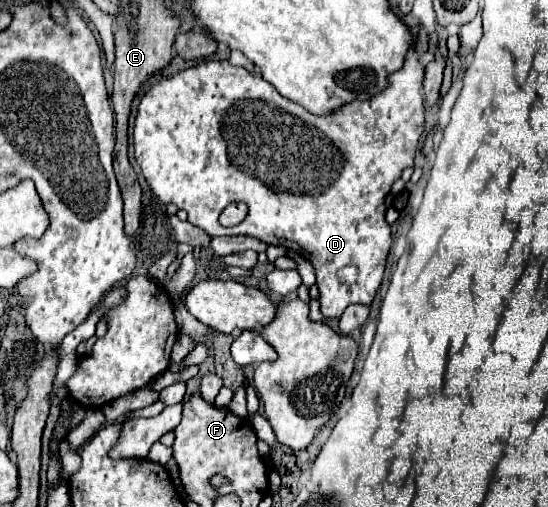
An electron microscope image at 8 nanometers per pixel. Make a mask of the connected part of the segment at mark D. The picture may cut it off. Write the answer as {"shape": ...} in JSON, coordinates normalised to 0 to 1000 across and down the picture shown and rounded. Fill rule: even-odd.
{"shape":[[[768,47],[765,51],[765,71],[757,79],[754,103],[739,114],[739,130],[714,146],[706,154],[706,170],[699,181],[684,185],[673,197],[648,197],[641,205],[630,205],[615,213],[608,225],[597,229],[578,229],[560,221],[553,209],[520,197],[487,158],[480,158],[476,146],[454,146],[440,130],[422,130],[414,118],[385,118],[370,122],[349,134],[338,134],[316,150],[297,154],[294,162],[279,166],[257,193],[250,209],[250,233],[246,233],[246,252],[243,252],[243,288],[246,288],[246,316],[276,371],[276,379],[301,402],[319,402],[327,414],[345,418],[345,438],[367,454],[374,454],[381,465],[462,465],[476,477],[498,481],[498,485],[516,485],[524,493],[546,497],[553,509],[560,509],[578,540],[578,564],[582,564],[582,596],[586,596],[586,619],[593,627],[619,627],[626,611],[637,600],[677,600],[695,548],[703,533],[703,513],[710,501],[715,481],[714,446],[703,438],[703,387],[714,375],[714,363],[732,347],[732,335],[743,327],[754,327],[765,272],[776,256],[776,205],[768,197],[768,162],[772,162],[772,142],[776,130],[768,126],[768,110],[779,103],[779,55]],[[422,398],[447,398],[454,418],[451,430],[425,446],[425,450],[407,450],[400,442],[400,422],[411,414],[414,402]]]}

